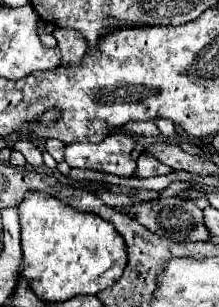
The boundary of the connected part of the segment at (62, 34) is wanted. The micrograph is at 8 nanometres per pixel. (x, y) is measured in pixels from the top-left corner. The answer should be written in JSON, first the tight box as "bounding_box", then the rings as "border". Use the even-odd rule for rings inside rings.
{"bounding_box":[53,28,87,66],"border":[[[55,28],[53,36],[57,38],[59,50],[61,50],[61,66],[79,64],[87,52],[85,38],[79,32],[69,32],[65,28]]]}

